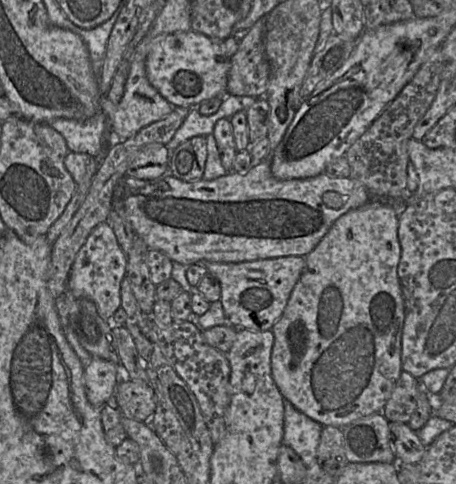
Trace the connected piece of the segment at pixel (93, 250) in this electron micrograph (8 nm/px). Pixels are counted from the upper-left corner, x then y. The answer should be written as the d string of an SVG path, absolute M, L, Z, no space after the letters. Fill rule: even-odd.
M108 222L98 224L78 251L71 267L67 289L76 298L86 298L95 303L99 316L111 322L112 316L121 307L120 287L126 277L127 255L118 244Z

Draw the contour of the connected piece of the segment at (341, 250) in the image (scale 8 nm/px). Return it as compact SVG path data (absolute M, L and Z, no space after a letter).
M372 199L365 205L357 209L350 210L333 223L327 234L321 239L318 245L307 256L305 256L304 270L298 282L296 283L295 287L293 288L293 291L289 297L287 305L283 311L283 314L275 322L275 324L271 329L272 333L274 334L274 343L271 352L271 373L279 391L281 392L284 399L291 402L296 409L298 409L300 412L304 413L311 419L319 422L323 426L335 426L338 428L343 428L346 425L354 422L355 420L361 419L366 416L370 416L374 413L381 412L384 406L386 405L387 401L389 400L392 391L395 387L395 384L399 379L401 372L403 371L401 364L401 337L405 319L405 304L400 280L397 274L397 268L401 258L401 246L398 239L399 211L406 205L406 203L404 203L402 200L393 200L393 201L395 201L395 203L390 203L387 200Z

